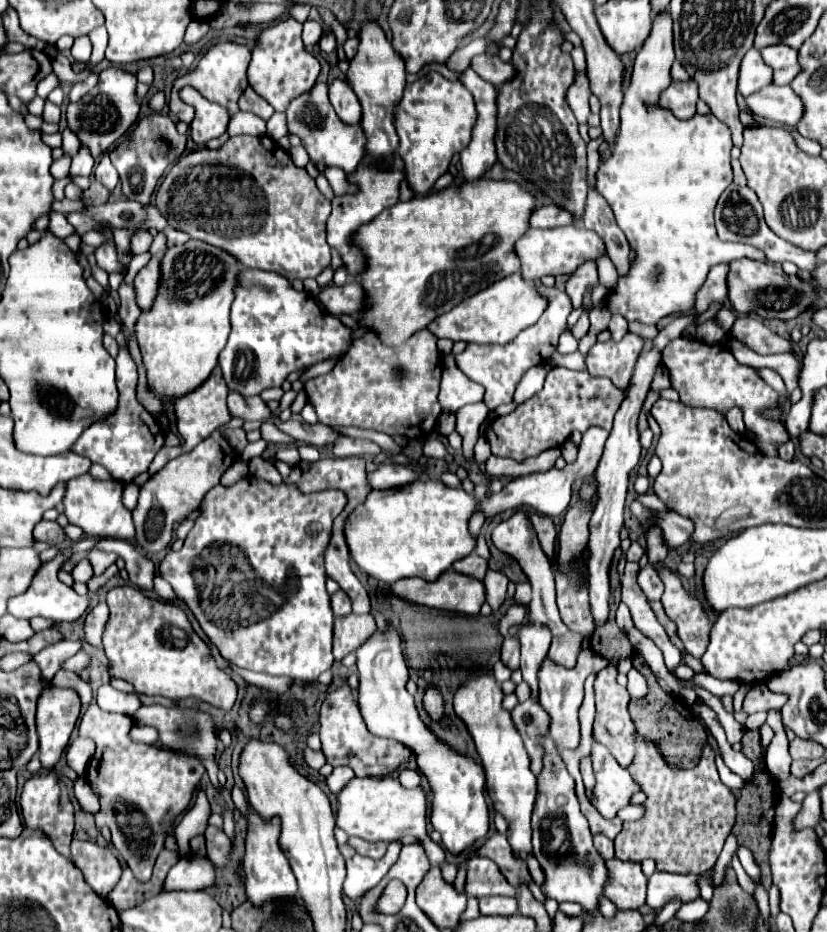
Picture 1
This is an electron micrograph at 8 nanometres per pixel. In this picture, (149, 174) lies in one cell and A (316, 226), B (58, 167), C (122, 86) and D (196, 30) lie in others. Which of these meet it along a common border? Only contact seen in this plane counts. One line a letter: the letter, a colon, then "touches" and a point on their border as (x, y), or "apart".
A: touches (165, 173)
B: apart
C: touches (117, 142)
D: apart

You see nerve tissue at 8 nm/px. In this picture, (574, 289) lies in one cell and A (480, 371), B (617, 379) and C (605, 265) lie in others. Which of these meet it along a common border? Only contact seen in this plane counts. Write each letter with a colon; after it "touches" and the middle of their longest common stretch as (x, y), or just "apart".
A: touches (570, 299)
B: apart
C: touches (597, 272)

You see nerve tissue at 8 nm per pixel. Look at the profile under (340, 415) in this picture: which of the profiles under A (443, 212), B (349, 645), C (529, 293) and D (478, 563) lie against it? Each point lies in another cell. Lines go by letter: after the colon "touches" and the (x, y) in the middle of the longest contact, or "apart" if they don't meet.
A: touches (397, 344)
B: apart
C: touches (432, 332)
D: apart

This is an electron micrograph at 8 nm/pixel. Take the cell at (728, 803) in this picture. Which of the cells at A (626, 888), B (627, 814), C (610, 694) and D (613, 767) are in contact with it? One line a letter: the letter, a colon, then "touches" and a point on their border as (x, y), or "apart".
A: touches (627, 860)
B: touches (639, 818)
C: touches (635, 754)
D: touches (634, 779)

